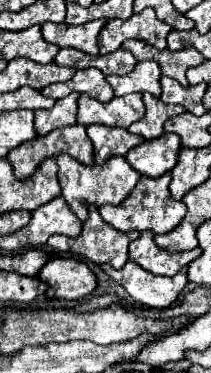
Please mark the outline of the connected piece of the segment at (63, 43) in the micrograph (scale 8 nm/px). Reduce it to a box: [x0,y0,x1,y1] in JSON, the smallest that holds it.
[42,19,106,55]

